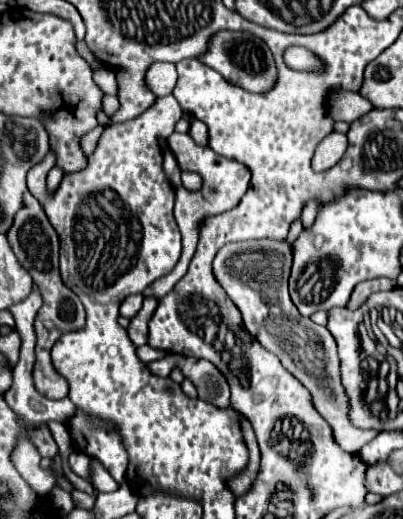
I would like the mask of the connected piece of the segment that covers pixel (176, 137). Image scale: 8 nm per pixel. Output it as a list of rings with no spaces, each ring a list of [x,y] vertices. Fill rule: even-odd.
[[[172,132],[170,138],[166,140],[170,150],[174,152],[178,164],[182,170],[192,170],[192,172],[198,172],[202,176],[202,188],[196,190],[196,192],[188,192],[186,188],[178,188],[176,190],[176,206],[174,206],[174,216],[176,216],[176,222],[182,237],[182,252],[176,268],[158,278],[156,282],[150,284],[150,288],[146,288],[142,294],[144,296],[156,296],[156,298],[162,298],[166,292],[170,292],[170,288],[174,288],[174,284],[186,274],[188,270],[188,264],[192,260],[196,251],[199,229],[198,224],[202,218],[206,216],[214,216],[214,214],[222,214],[222,212],[228,212],[232,210],[234,206],[238,206],[240,198],[246,194],[248,190],[248,184],[250,184],[250,170],[242,164],[238,164],[236,160],[226,160],[224,156],[218,156],[214,150],[210,148],[202,148],[198,146],[190,134],[180,134],[180,132]]]

